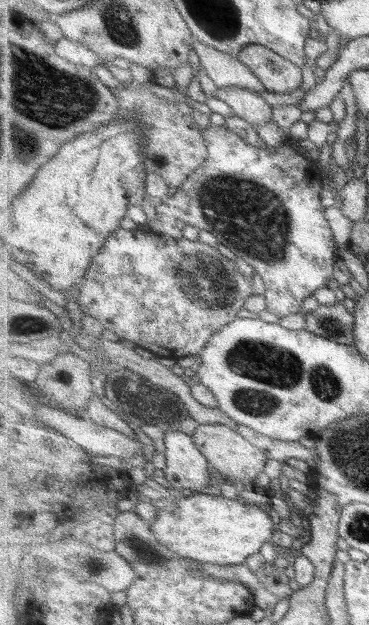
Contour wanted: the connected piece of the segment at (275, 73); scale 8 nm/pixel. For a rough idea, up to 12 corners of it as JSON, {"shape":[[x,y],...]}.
{"shape":[[263,45],[238,57],[270,93],[303,87],[303,69]]}

